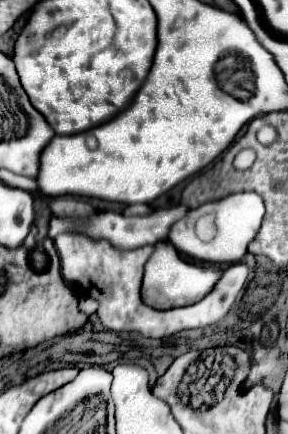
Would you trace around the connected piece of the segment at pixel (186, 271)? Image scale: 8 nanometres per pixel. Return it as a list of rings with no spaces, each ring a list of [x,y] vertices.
[[[164,239],[154,245],[154,253],[146,261],[144,267],[144,283],[142,283],[142,301],[154,309],[174,309],[198,303],[214,289],[214,283],[222,277],[222,267],[218,265],[196,265],[178,257],[176,247]]]

